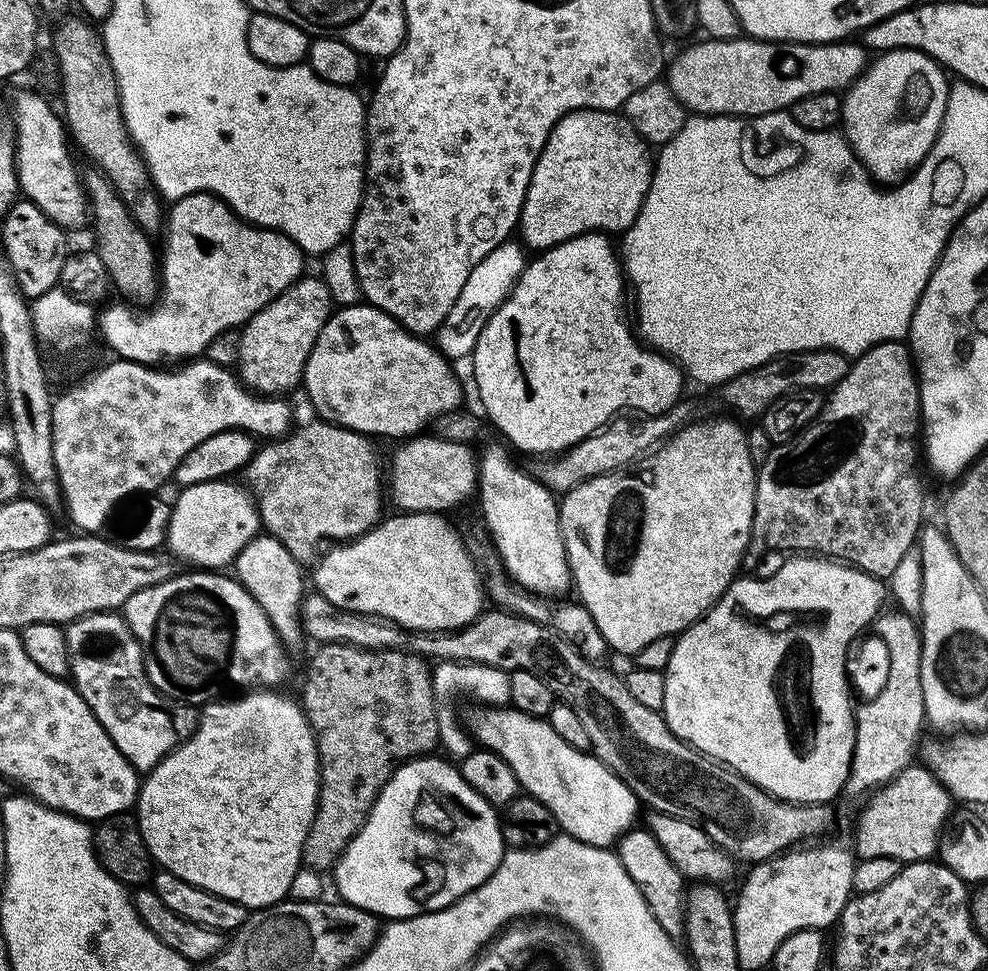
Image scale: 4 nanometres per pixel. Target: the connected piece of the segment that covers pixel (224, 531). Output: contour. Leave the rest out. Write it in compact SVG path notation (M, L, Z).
M231 479L211 480L195 484L189 488L180 488L180 497L172 504L172 517L168 523L166 548L177 561L185 560L200 570L224 570L235 561L236 556L261 531L260 511L256 508L255 499L243 487L232 484Z

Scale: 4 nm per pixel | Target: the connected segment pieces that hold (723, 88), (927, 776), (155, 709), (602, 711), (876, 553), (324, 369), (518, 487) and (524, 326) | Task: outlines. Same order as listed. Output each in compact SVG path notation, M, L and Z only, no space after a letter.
M751 38L701 41L667 65L666 80L680 104L689 113L702 116L747 118L782 112L807 96L847 89L870 60L869 49L860 42L794 44Z
M927 766L916 767L902 769L895 780L880 786L867 797L868 805L856 820L854 852L860 860L894 858L905 865L931 860L937 855L945 831L944 823L952 812L954 801Z
M119 611L91 612L89 616L73 620L67 625L64 637L68 643L68 670L71 683L86 702L86 706L90 706L98 722L102 722L114 746L118 746L118 750L134 765L137 773L151 772L158 766L158 762L168 757L179 744L191 738L198 723L197 709L192 706L177 706L148 681L143 667L138 666L138 638L134 638L130 626Z
M319 594L305 595L300 605L300 622L305 637L321 644L352 644L356 648L367 648L370 652L385 650L404 650L423 656L429 661L463 662L466 664L485 664L491 668L500 668L509 674L516 670L526 670L538 674L550 686L561 704L568 704L578 714L582 726L590 738L591 755L596 756L612 771L636 796L641 805L649 804L652 812L665 812L678 818L686 818L701 828L720 848L728 852L737 861L748 860L749 865L760 864L771 856L779 856L813 838L820 838L832 824L831 807L828 804L789 804L787 800L778 800L774 796L749 783L731 768L704 755L697 748L679 740L668 729L663 715L654 710L646 710L626 690L623 679L615 676L608 668L599 668L599 663L583 656L574 645L557 636L555 632L542 624L535 624L521 616L503 610L485 611L479 619L467 624L459 632L438 632L435 634L413 634L394 624L379 618L363 616L360 612L347 612L345 608L334 606L330 598Z
M887 340L862 355L855 357L846 378L838 382L827 393L820 413L811 424L806 425L790 442L775 445L766 462L762 462L756 474L756 501L752 519L752 539L748 541L748 552L788 552L784 554L815 554L825 558L835 558L845 564L862 570L878 580L887 581L898 568L907 552L913 551L922 531L924 520L924 484L920 481L920 468L916 465L918 456L918 437L922 432L920 414L920 386L918 372L914 367L911 347L904 340Z
M367 302L359 303L341 312L340 309L333 311L322 326L322 334L308 359L302 388L308 391L309 402L320 415L317 417L329 424L341 424L344 428L361 432L369 438L411 438L423 433L431 420L436 422L455 413L464 400L464 388L452 373L453 365L448 357L427 339L406 331L390 314L373 308Z
M503 443L492 444L482 452L482 471L478 501L480 512L484 515L484 524L492 535L492 544L496 547L499 563L507 572L512 583L525 588L537 598L560 598L564 591L573 587L572 572L568 569L566 546L562 542L560 529L560 505L557 493L551 492L546 485L540 483L535 475L523 472L514 461L508 457L509 449Z
M603 231L582 233L582 235L563 241L560 245L555 245L547 251L541 251L535 257L537 260L529 259L525 263L524 271L516 279L516 285L512 287L511 294L502 302L500 309L486 322L476 343L476 349L470 357L472 372L476 375L476 392L480 395L480 404L484 407L485 414L492 419L493 426L505 436L503 439L513 449L516 447L520 452L529 452L530 455L536 456L535 458L548 458L553 454L573 448L578 442L591 436L593 432L601 431L609 421L616 418L611 418L611 416L616 416L619 412L626 411L627 408L633 408L634 411L640 412L636 414L644 416L660 416L675 404L681 403L683 397L680 395L684 392L686 376L680 365L641 343L630 320L630 325L628 325L628 320L624 317L626 277L621 257L618 255L617 249L616 252L612 249L612 244L607 239L611 240Z

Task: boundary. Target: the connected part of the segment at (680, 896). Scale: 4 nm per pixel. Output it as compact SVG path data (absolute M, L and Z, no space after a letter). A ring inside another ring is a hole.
M644 826L633 827L631 832L620 837L614 852L626 874L630 874L638 895L648 904L652 919L658 922L658 926L662 926L662 930L666 930L668 936L683 937L686 881L678 866L674 866L670 858L666 858L666 852L662 850L652 832Z

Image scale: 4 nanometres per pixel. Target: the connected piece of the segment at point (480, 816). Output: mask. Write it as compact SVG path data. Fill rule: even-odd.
M436 754L417 756L401 764L380 791L368 820L349 842L334 869L336 892L340 895L337 897L343 903L358 906L388 922L409 920L423 912L449 908L466 893L482 886L502 862L506 845L497 809L469 786L455 763L447 764L438 757Z

